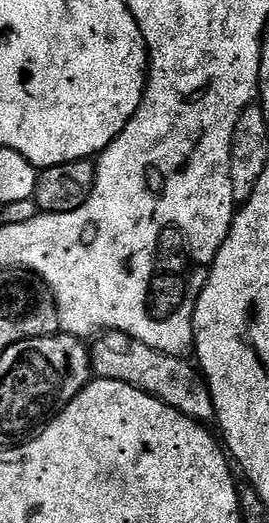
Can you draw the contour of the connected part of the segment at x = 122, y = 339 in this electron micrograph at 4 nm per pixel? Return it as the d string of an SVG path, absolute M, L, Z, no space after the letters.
M106 331L98 339L95 345L89 346L90 368L95 378L128 383L149 397L159 397L168 407L188 415L193 421L210 423L215 420L212 395L201 372L191 362L190 366L186 357L153 350L151 346L132 339L127 333Z

